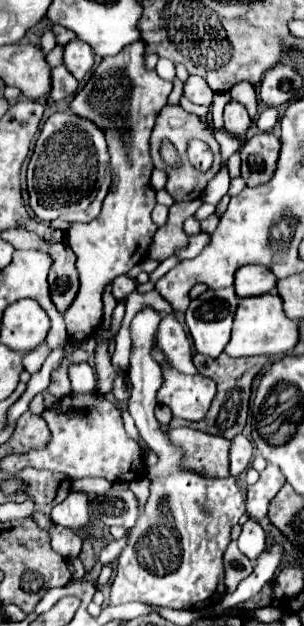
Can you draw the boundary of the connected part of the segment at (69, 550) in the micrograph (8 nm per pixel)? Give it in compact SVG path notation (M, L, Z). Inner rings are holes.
M35 514L35 520L39 520L41 528L47 528L51 532L51 546L55 546L55 550L65 556L65 558L75 558L81 552L81 544L83 544L83 536L69 532L67 528L53 524L51 520L47 520L43 514Z

